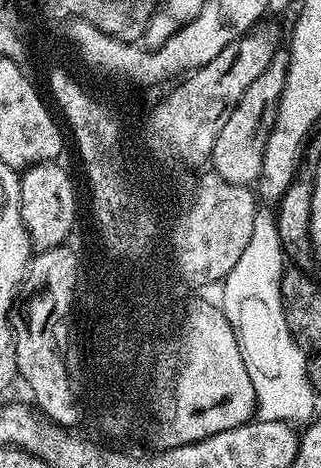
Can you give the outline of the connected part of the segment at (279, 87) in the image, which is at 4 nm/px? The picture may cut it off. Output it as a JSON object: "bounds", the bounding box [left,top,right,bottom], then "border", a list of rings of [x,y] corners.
{"bounds":[211,54,289,187],"border":[[[288,54],[274,55],[271,65],[259,73],[259,78],[251,81],[251,86],[243,97],[239,97],[239,105],[231,109],[231,117],[227,117],[219,137],[215,137],[215,149],[211,156],[211,170],[219,173],[223,181],[231,181],[231,185],[249,187],[261,178],[263,169],[263,153],[265,142],[271,130],[271,109],[276,108],[282,93],[285,91],[285,78],[289,68]]]}

